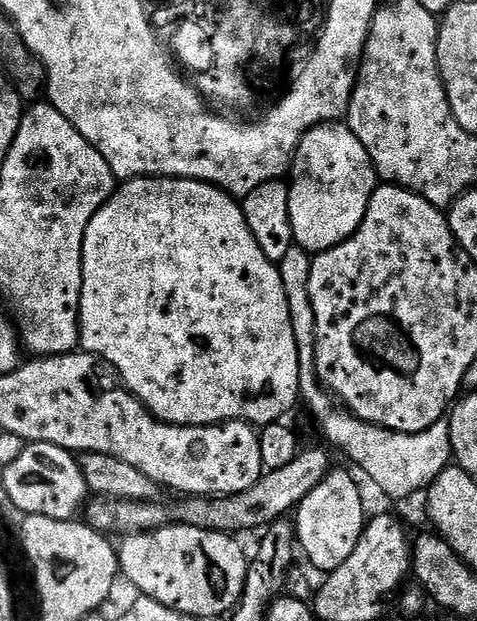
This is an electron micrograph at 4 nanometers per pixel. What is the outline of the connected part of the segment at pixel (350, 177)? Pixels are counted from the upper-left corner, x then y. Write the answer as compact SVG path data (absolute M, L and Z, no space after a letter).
M345 122L312 128L292 153L293 173L287 176L293 242L310 254L326 252L350 240L359 230L378 177L363 143Z

